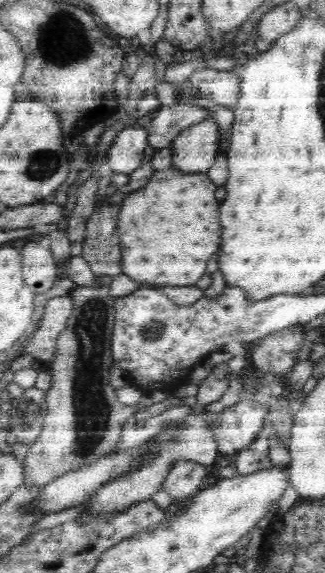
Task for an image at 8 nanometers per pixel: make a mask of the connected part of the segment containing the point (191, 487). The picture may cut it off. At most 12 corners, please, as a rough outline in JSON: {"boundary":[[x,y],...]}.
{"boundary":[[187,459],[168,470],[162,486],[173,502],[194,496],[206,466]]}

